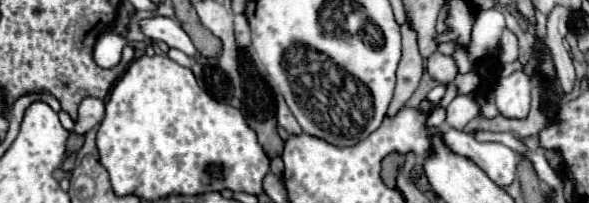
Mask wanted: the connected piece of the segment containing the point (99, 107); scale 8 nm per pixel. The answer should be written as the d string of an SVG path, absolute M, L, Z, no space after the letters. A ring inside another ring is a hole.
M94 97L84 99L80 103L80 111L78 111L78 121L76 121L74 133L78 133L78 135L88 133L94 125L98 125L104 119L104 113L106 113L106 105L104 105L102 99L94 99Z

